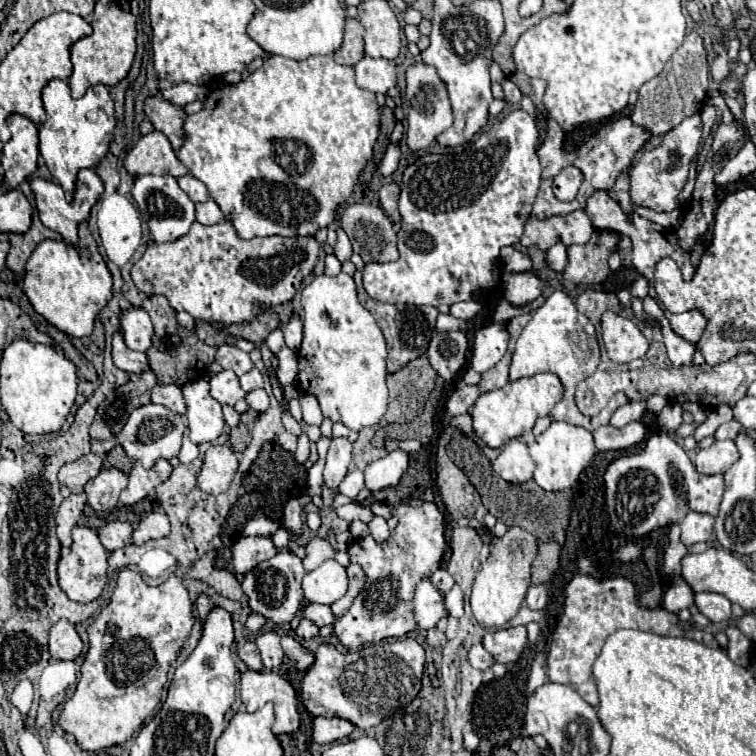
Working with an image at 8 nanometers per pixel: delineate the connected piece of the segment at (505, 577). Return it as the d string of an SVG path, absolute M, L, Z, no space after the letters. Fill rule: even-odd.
M510 527L508 533L496 541L492 555L482 563L482 569L474 579L470 595L472 613L480 627L498 629L516 617L530 587L530 563L536 559L536 551L538 539L522 527Z

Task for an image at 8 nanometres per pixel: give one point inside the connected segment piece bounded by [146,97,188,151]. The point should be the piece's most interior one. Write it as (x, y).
(168, 118)

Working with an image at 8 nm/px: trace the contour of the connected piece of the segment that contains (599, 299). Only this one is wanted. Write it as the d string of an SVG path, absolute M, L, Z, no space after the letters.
M586 289L582 295L578 295L576 307L578 307L580 313L584 313L584 315L594 323L596 329L600 329L600 315L602 315L604 311L622 313L626 319L632 319L632 321L638 323L638 319L632 315L632 309L624 309L614 293L604 293L604 291Z

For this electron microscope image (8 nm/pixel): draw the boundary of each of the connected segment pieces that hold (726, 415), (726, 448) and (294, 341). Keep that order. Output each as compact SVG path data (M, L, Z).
M720 405L718 409L714 409L714 411L710 411L710 415L708 415L708 419L696 429L696 433L694 433L694 439L700 443L704 437L708 437L708 435L712 435L722 423L726 423L728 419L732 419L732 409L730 407L726 407L726 405Z
M716 441L706 449L700 449L694 465L696 471L702 475L716 475L726 473L726 469L738 459L738 449L732 441Z
M292 317L286 325L282 325L282 333L286 339L286 347L296 353L300 349L300 343L302 343L302 321L300 321L300 317Z

